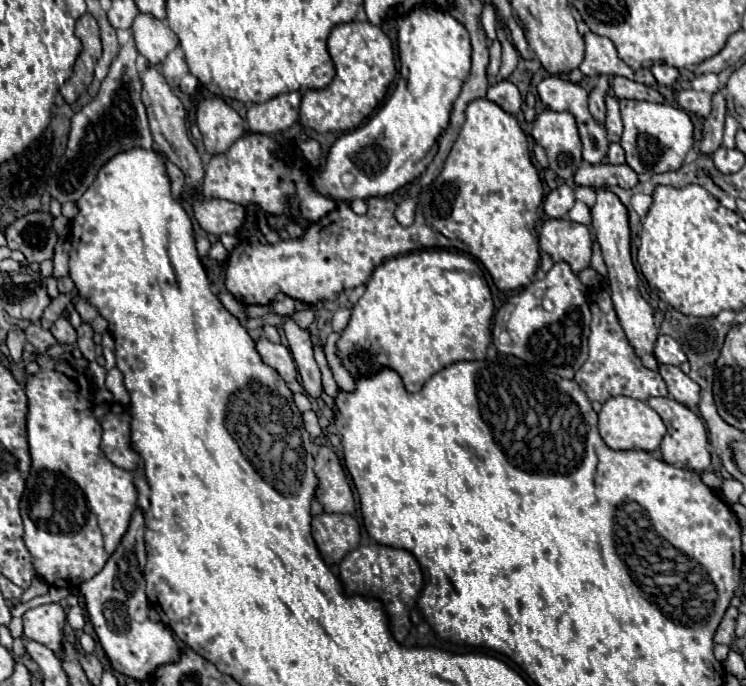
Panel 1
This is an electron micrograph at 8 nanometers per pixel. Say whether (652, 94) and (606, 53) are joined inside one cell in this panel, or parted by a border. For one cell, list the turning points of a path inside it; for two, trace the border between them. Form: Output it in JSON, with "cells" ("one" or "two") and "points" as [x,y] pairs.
{"cells":"two","points":[[610,77],[624,76],[626,77],[626,79],[631,79],[632,81],[643,83],[644,85],[656,85]]}

